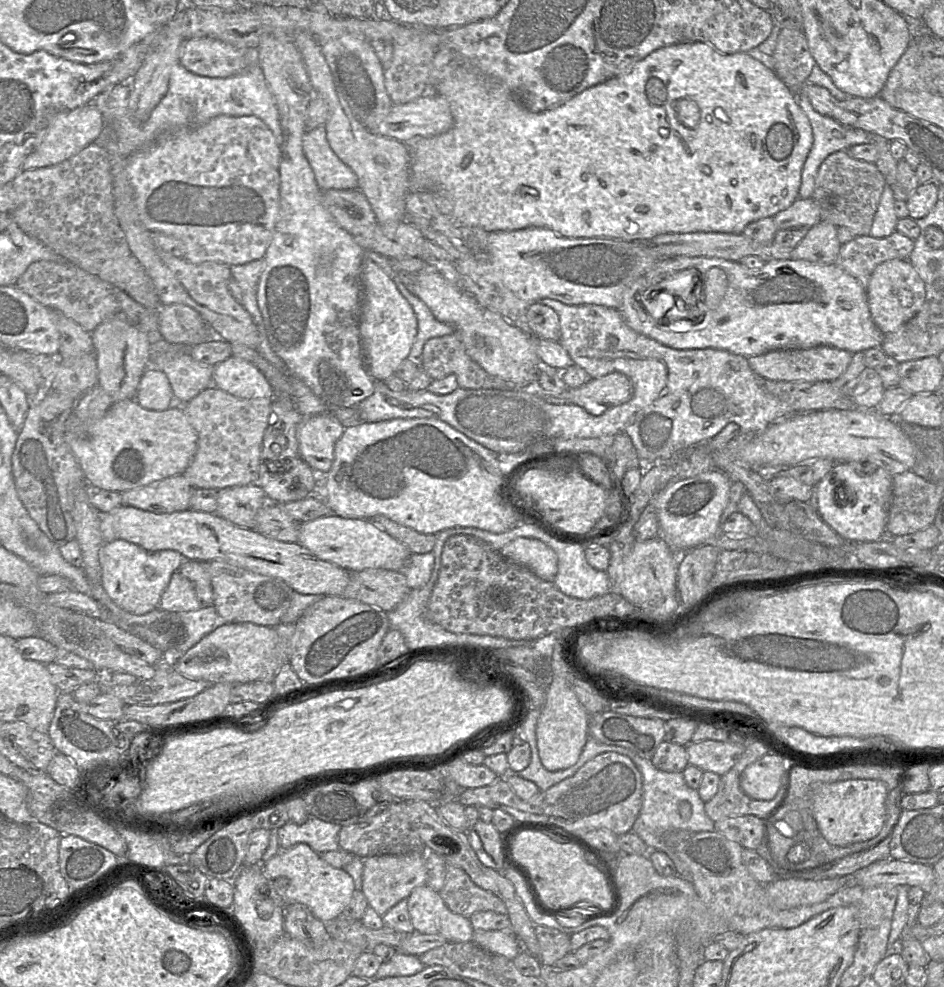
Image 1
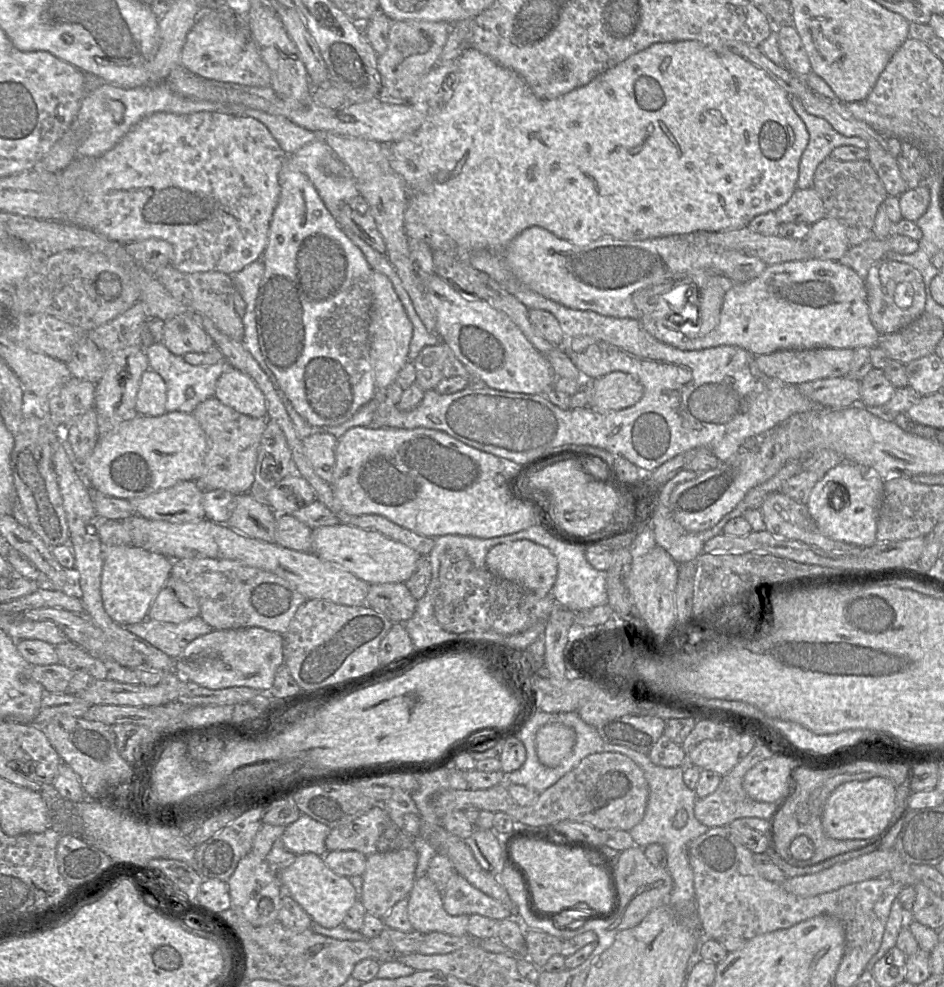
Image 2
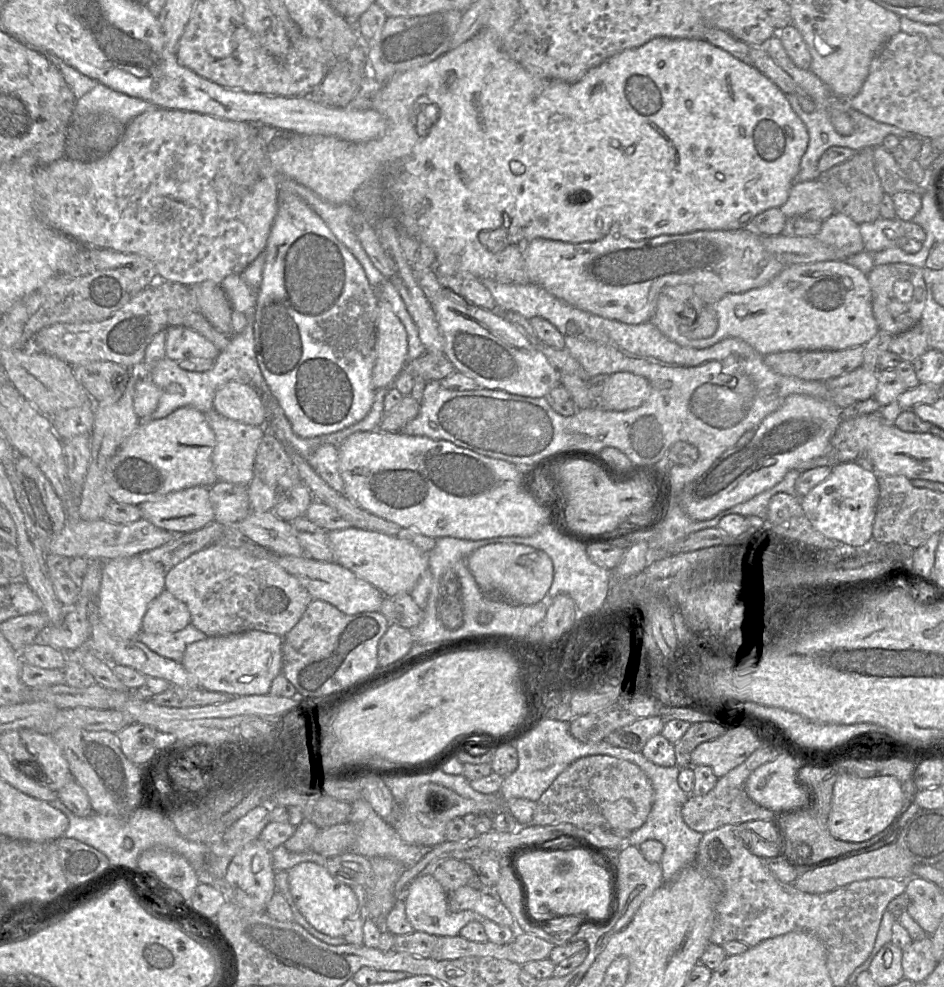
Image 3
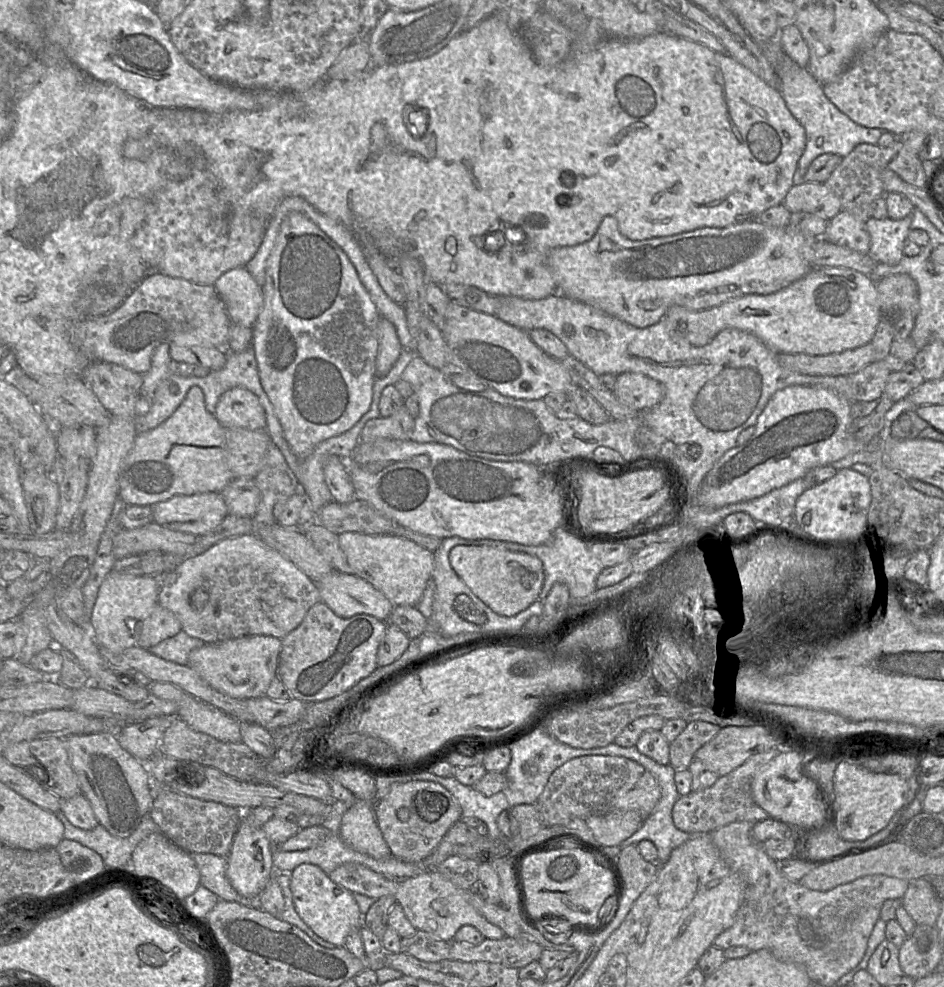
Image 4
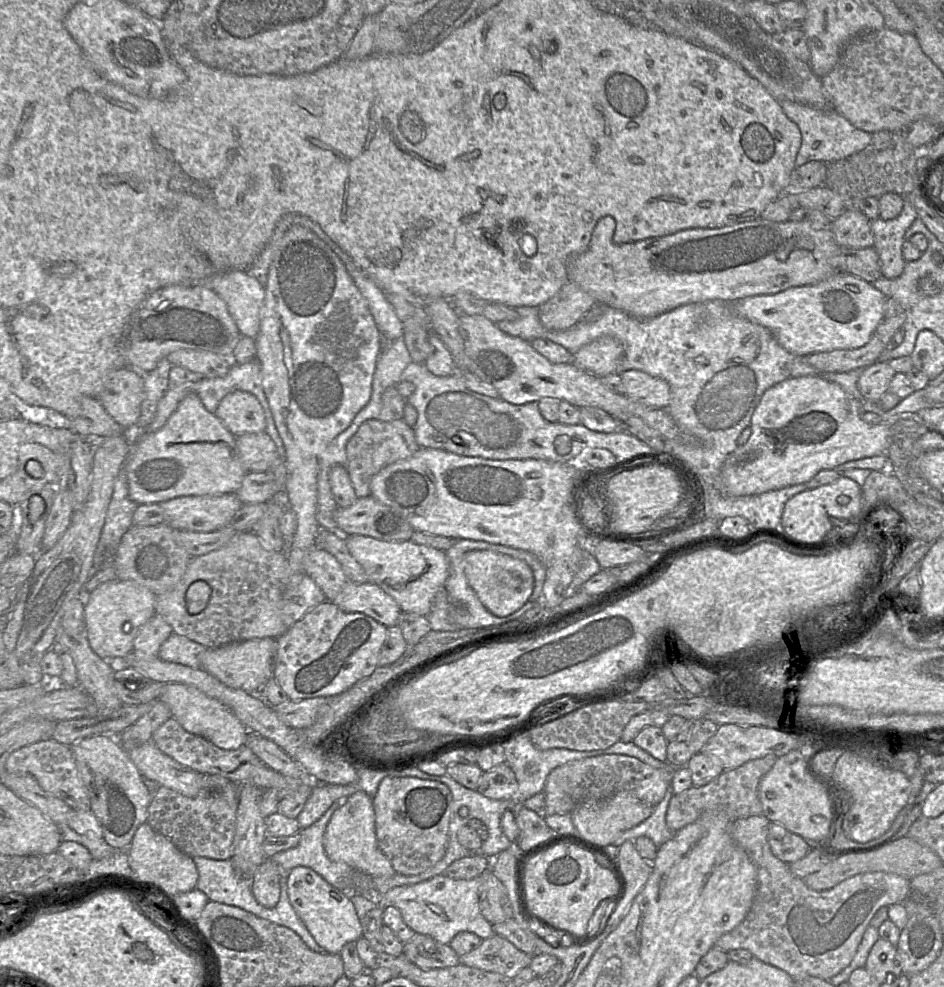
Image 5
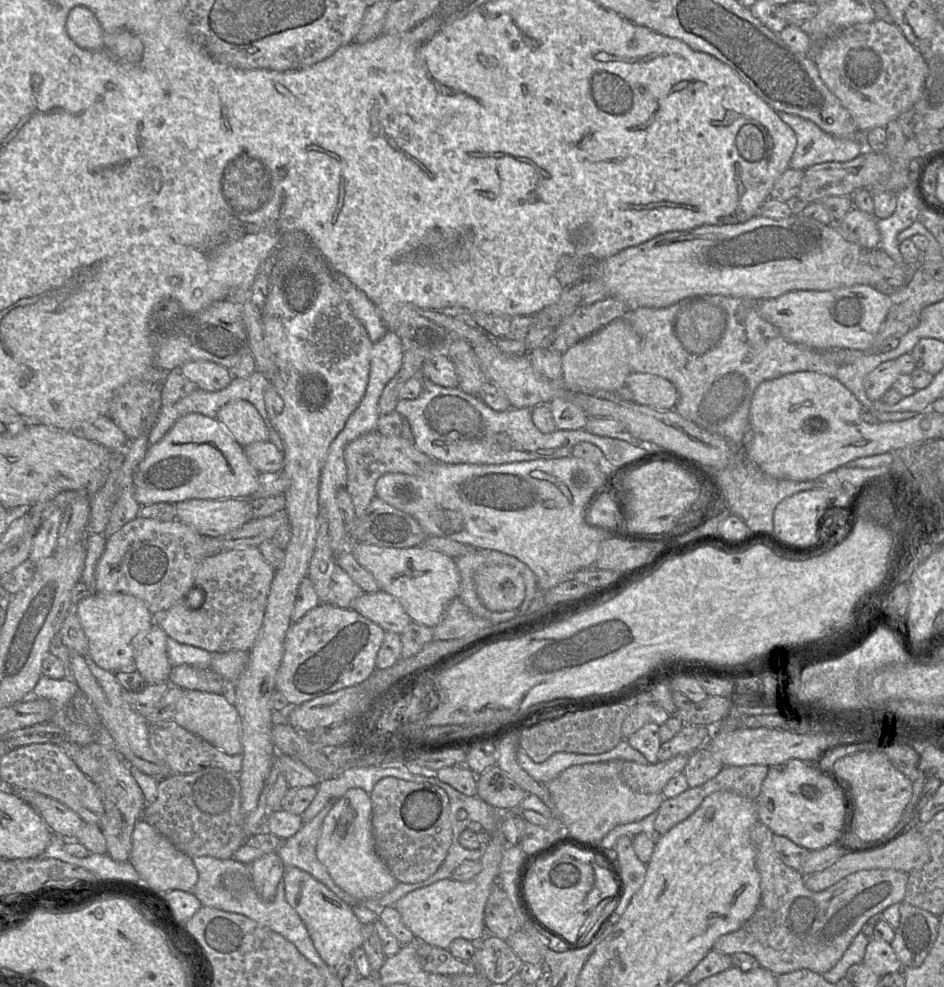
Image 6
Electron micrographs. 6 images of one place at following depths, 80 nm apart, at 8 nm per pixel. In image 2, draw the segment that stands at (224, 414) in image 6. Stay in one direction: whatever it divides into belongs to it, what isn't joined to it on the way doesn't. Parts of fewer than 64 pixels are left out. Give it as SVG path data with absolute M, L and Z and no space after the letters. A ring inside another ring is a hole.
M232 366L219 377L213 396L242 414L255 418L267 415L261 389L249 375Z

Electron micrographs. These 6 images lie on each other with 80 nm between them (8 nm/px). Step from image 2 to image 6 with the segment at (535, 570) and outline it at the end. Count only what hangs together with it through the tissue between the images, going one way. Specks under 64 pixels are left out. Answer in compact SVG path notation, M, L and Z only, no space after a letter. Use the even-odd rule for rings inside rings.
M483 565L475 571L475 589L483 605L494 612L518 608L525 597L525 583L514 569Z

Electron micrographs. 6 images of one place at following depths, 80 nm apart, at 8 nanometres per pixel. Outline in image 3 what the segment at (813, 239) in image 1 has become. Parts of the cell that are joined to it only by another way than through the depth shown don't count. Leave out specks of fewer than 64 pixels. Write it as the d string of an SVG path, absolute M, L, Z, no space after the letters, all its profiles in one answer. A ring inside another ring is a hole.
M833 213L822 221L814 238L832 248L840 261L865 250L859 224L841 213Z

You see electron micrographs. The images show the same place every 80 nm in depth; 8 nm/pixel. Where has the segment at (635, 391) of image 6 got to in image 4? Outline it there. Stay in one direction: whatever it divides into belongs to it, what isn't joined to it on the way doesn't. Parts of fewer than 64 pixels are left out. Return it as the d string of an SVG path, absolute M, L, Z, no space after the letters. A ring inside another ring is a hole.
M641 373L617 375L613 393L618 401L635 411L656 406L663 397L661 384Z

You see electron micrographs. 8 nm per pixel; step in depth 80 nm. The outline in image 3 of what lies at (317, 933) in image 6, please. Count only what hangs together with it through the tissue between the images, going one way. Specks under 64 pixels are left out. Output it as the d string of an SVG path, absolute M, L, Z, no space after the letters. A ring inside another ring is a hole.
M310 861L295 865L288 870L288 885L299 912L323 934L341 937L344 923L360 914L360 906L352 888L334 879L323 865Z

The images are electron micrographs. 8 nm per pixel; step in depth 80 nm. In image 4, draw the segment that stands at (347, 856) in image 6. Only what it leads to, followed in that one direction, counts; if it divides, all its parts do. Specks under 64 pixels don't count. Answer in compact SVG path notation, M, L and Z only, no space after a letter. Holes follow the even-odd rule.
M356 800L344 813L338 834L352 849L374 859L393 857L377 825L373 805Z

